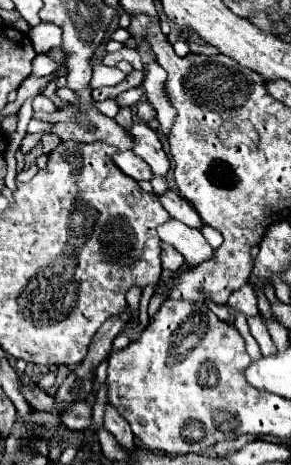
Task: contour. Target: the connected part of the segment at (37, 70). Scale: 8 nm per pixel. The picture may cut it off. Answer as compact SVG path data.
M36 55L32 63L32 75L34 77L44 77L50 75L60 67L60 63L52 61L48 55Z

